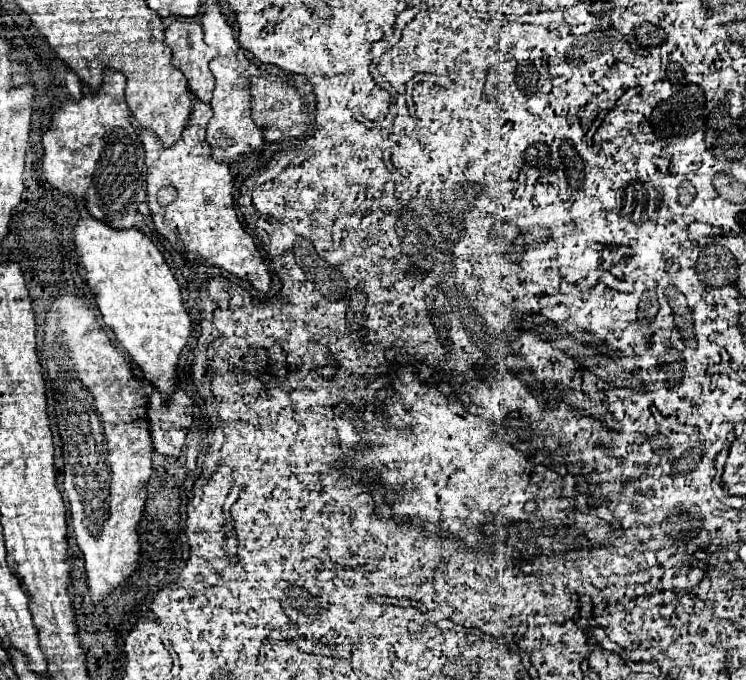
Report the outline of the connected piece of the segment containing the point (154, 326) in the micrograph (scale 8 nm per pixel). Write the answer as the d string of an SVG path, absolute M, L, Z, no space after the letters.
M81 210L75 226L75 244L105 326L115 332L115 338L143 370L145 380L169 402L177 384L177 362L191 336L191 320L163 254L141 230L113 230L89 216L87 210Z

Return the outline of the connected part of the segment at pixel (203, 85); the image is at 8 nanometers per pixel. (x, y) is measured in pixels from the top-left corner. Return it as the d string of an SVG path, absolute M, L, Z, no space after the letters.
M171 22L165 30L165 42L173 52L173 66L187 78L189 92L209 104L215 88L209 62L215 54L203 42L203 28L195 22Z

